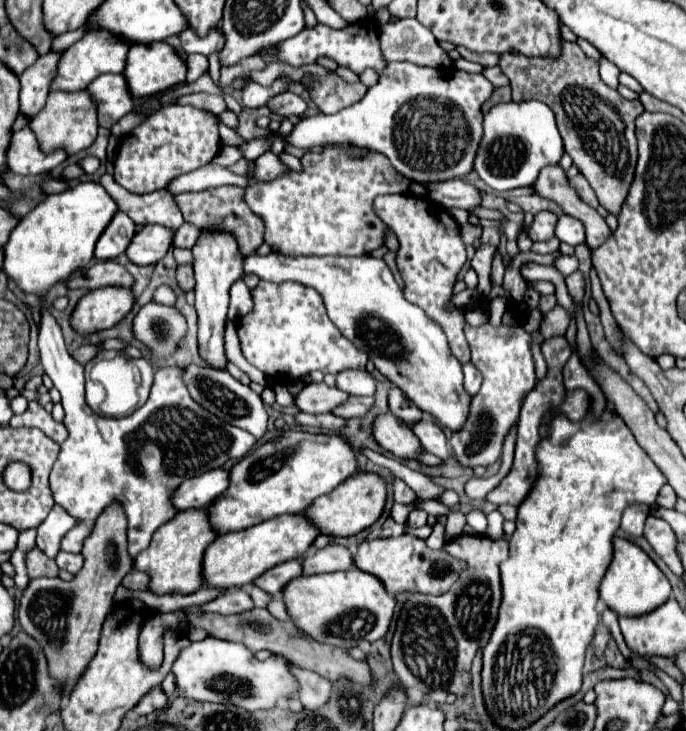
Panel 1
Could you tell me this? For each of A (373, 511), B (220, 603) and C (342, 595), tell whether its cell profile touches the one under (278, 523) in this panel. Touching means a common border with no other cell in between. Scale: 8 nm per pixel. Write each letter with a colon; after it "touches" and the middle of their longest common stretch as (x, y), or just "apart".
A: touches (313, 522)
B: touches (237, 588)
C: apart

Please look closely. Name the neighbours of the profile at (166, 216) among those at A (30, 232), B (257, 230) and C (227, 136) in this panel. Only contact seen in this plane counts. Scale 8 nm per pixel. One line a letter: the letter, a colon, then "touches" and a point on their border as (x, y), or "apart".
A: touches (109, 194)
B: touches (177, 205)
C: apart

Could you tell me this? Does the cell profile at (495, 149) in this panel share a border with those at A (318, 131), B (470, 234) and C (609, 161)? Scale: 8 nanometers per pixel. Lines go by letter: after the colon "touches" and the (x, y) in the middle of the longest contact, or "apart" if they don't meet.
A: touches (479, 141)
B: apart
C: touches (553, 115)

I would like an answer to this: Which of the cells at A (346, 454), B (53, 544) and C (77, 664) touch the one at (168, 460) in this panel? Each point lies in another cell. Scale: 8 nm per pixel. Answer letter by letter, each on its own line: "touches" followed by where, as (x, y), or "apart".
A: touches (243, 456)
B: touches (70, 515)
C: touches (126, 527)

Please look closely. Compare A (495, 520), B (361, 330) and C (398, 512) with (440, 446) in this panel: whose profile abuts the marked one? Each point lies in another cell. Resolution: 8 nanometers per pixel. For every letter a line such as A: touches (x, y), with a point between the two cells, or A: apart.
A: apart
B: touches (435, 420)
C: apart

